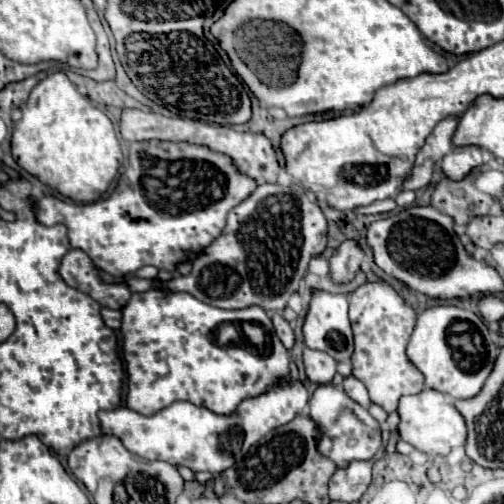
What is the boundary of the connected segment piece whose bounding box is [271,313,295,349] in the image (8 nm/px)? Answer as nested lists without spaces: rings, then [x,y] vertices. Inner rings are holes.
[[[275,313],[271,319],[273,319],[275,333],[277,333],[277,337],[281,339],[281,343],[285,345],[285,349],[291,349],[293,343],[295,343],[295,337],[293,337],[293,329],[291,329],[291,325],[289,325],[281,315],[277,315],[277,313]]]

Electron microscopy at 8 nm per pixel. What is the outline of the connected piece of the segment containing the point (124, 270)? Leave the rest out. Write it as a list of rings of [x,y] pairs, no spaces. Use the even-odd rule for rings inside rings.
[[[139,141],[129,145],[129,167],[123,177],[129,183],[117,183],[115,191],[95,203],[69,203],[53,195],[33,197],[35,219],[41,225],[63,223],[69,229],[69,243],[73,249],[83,249],[95,265],[112,276],[134,275],[143,265],[155,265],[159,269],[175,271],[183,261],[199,255],[207,245],[223,233],[227,225],[229,211],[239,205],[249,193],[255,191],[257,183],[237,171],[227,155],[209,151],[207,147],[197,147],[189,143],[169,143],[169,141]]]

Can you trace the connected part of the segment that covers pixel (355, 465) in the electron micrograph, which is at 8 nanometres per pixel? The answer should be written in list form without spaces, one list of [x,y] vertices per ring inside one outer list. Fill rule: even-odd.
[[[351,461],[347,469],[337,469],[329,481],[329,497],[333,501],[359,501],[371,483],[373,461]]]

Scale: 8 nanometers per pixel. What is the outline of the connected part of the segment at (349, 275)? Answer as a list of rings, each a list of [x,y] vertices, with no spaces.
[[[345,241],[329,259],[329,275],[333,283],[347,283],[351,281],[357,271],[361,269],[363,251],[357,247],[355,241]]]

